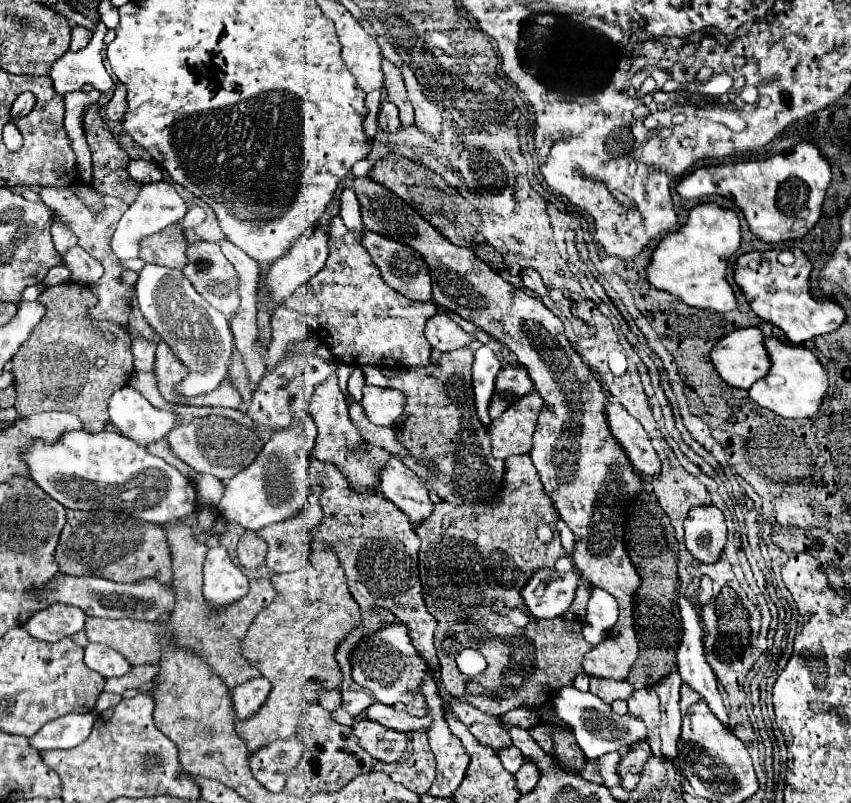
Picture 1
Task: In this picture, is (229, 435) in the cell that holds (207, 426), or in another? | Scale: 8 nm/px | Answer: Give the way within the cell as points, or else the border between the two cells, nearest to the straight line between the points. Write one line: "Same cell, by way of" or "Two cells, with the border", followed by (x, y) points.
Same cell, by way of (217, 432)

